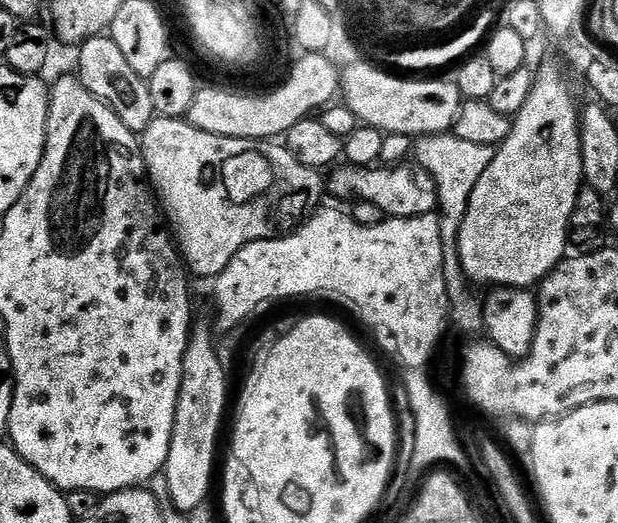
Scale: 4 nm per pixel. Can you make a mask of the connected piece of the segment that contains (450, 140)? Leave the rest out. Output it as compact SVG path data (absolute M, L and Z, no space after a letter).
M452 132L443 135L422 135L413 146L414 161L424 168L436 181L438 217L443 250L443 277L448 298L448 319L451 326L469 336L480 335L485 328L484 305L480 297L476 298L469 279L462 268L458 252L458 234L466 216L467 204L471 192L480 176L490 167L496 154L496 147L468 143Z

